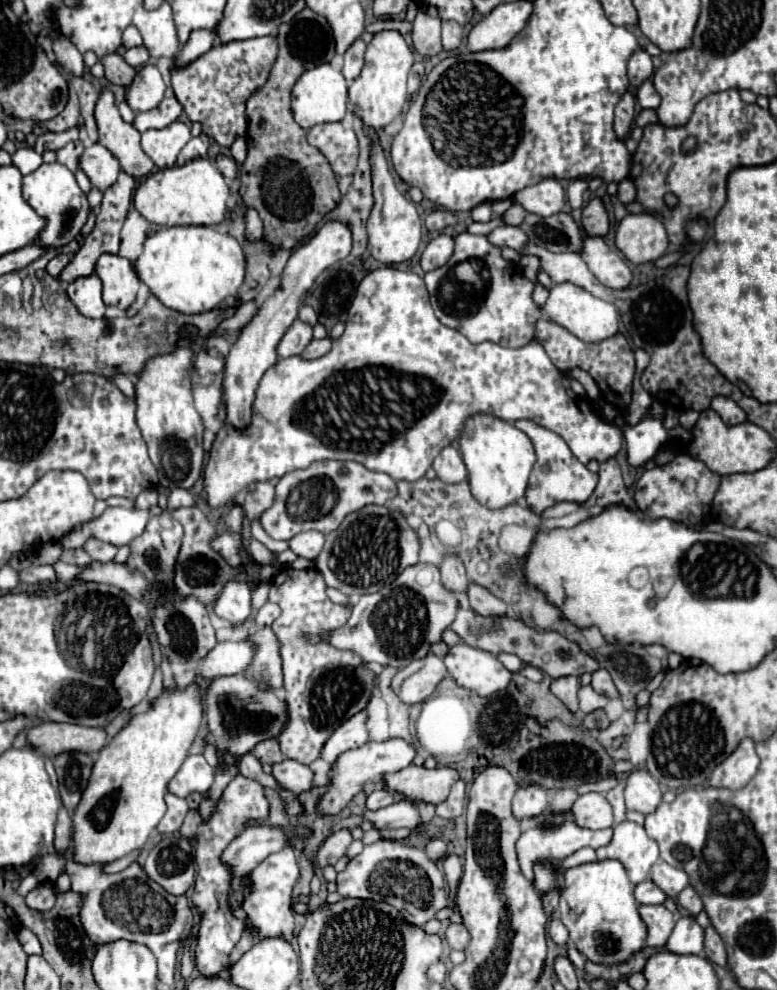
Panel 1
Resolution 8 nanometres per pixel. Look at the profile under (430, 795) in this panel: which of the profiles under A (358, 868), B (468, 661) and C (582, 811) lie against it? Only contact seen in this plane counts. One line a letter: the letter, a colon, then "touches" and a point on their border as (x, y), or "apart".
A: apart
B: apart
C: apart

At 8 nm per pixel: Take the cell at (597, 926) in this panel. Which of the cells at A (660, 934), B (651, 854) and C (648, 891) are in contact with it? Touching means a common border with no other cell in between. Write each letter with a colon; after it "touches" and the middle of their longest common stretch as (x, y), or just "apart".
A: touches (644, 925)
B: touches (622, 866)
C: touches (634, 897)

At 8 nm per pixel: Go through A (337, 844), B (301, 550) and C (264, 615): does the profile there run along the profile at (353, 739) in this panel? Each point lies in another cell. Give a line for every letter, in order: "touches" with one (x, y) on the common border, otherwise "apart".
A: apart
B: apart
C: apart

